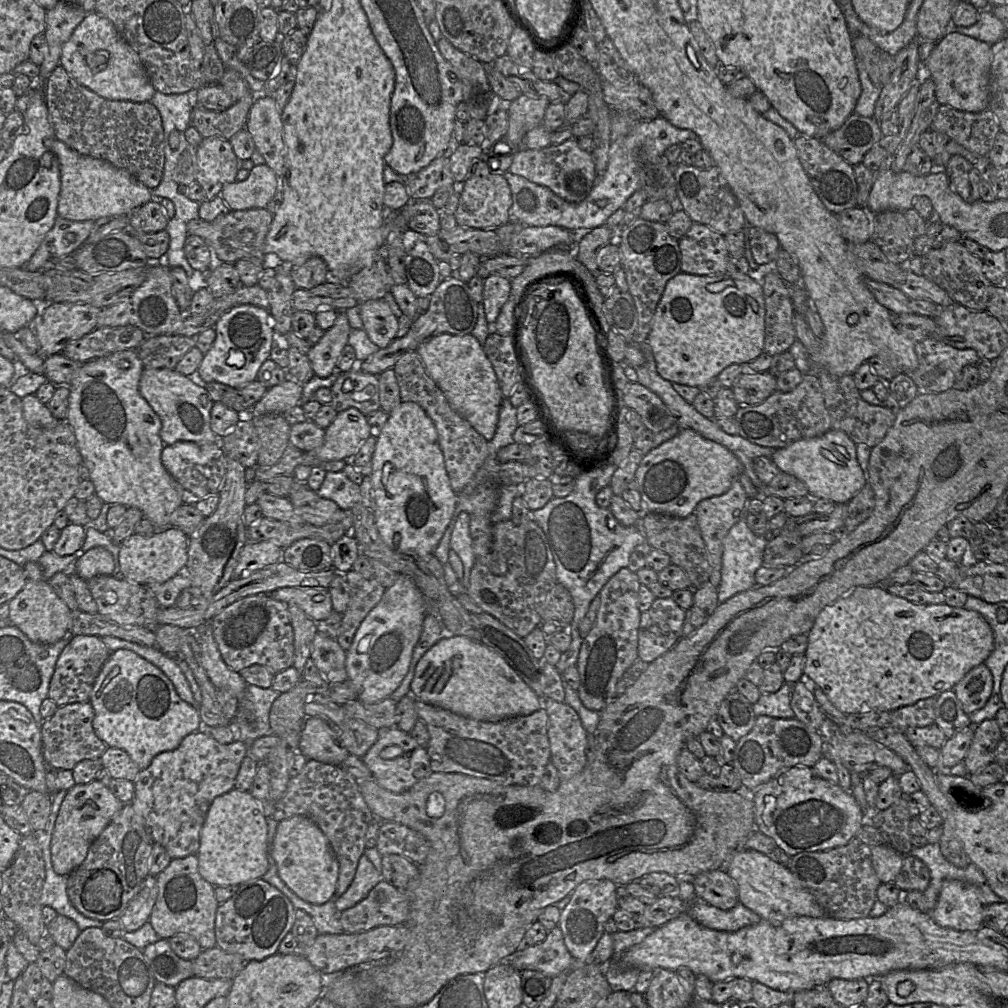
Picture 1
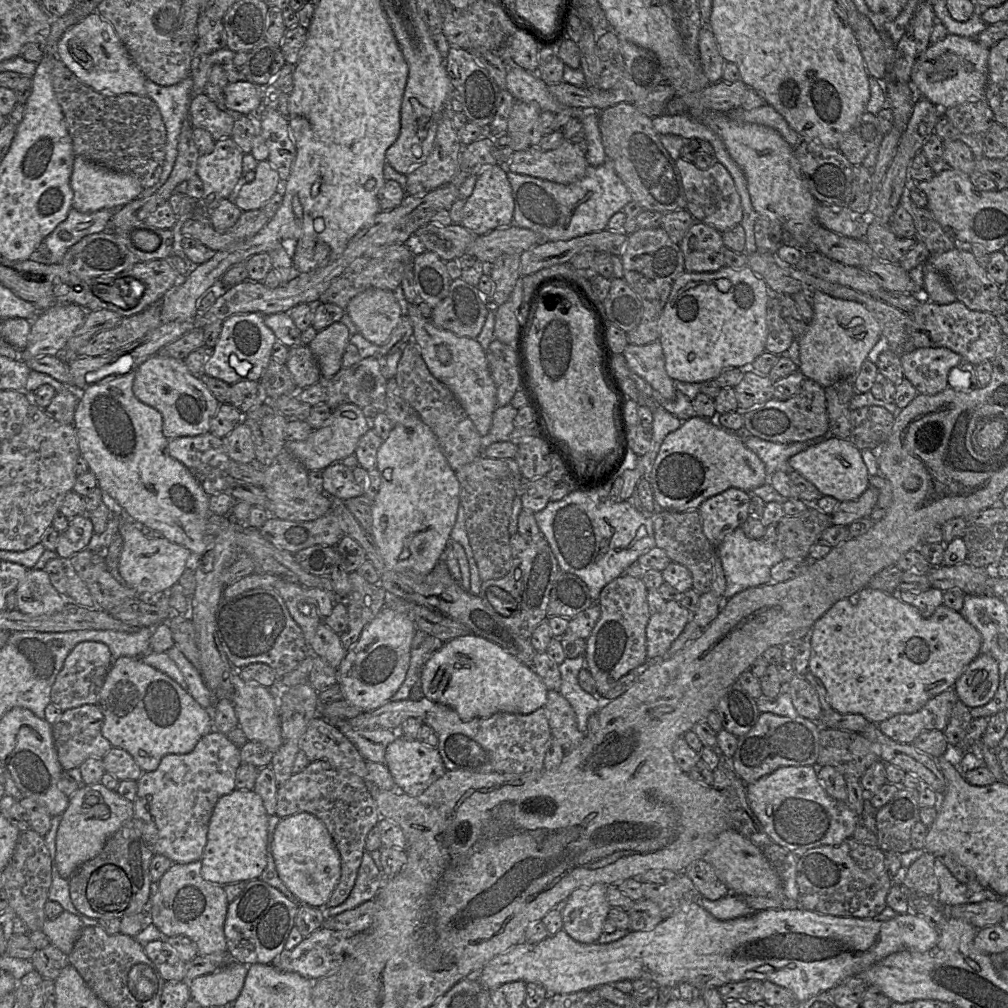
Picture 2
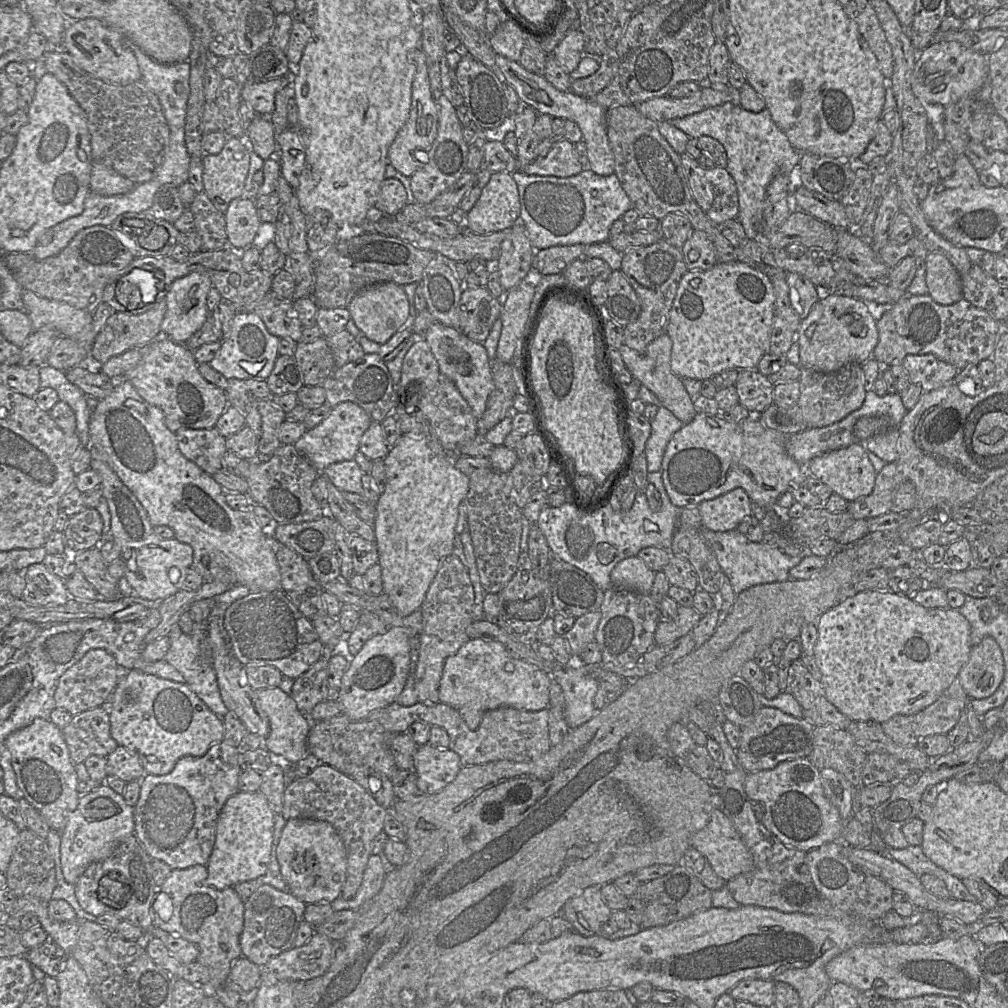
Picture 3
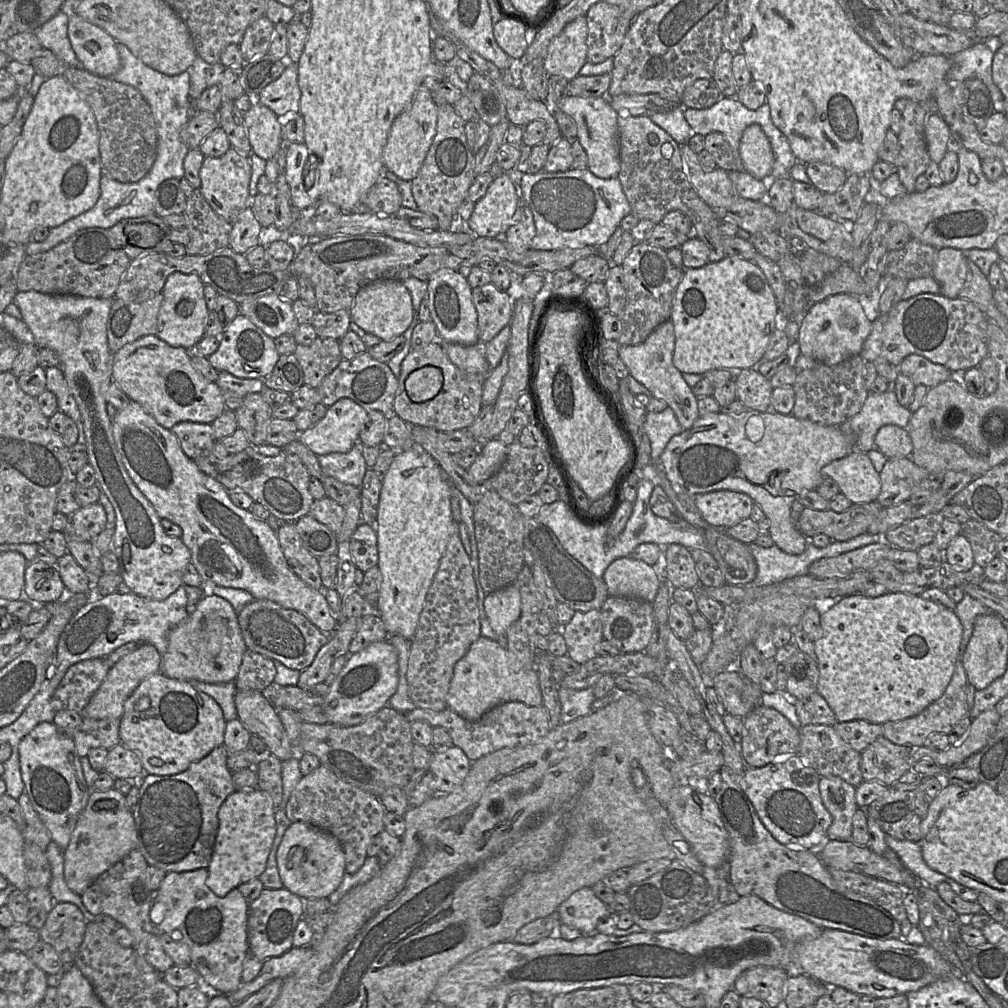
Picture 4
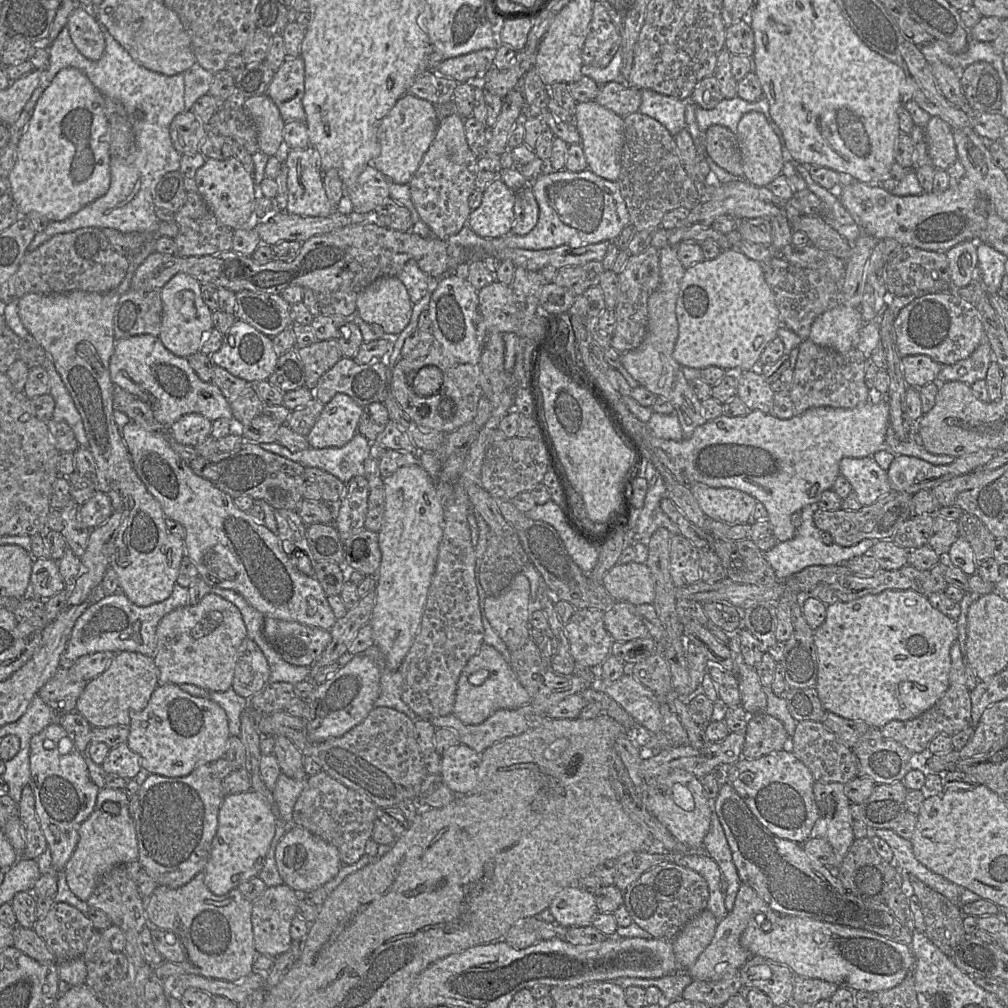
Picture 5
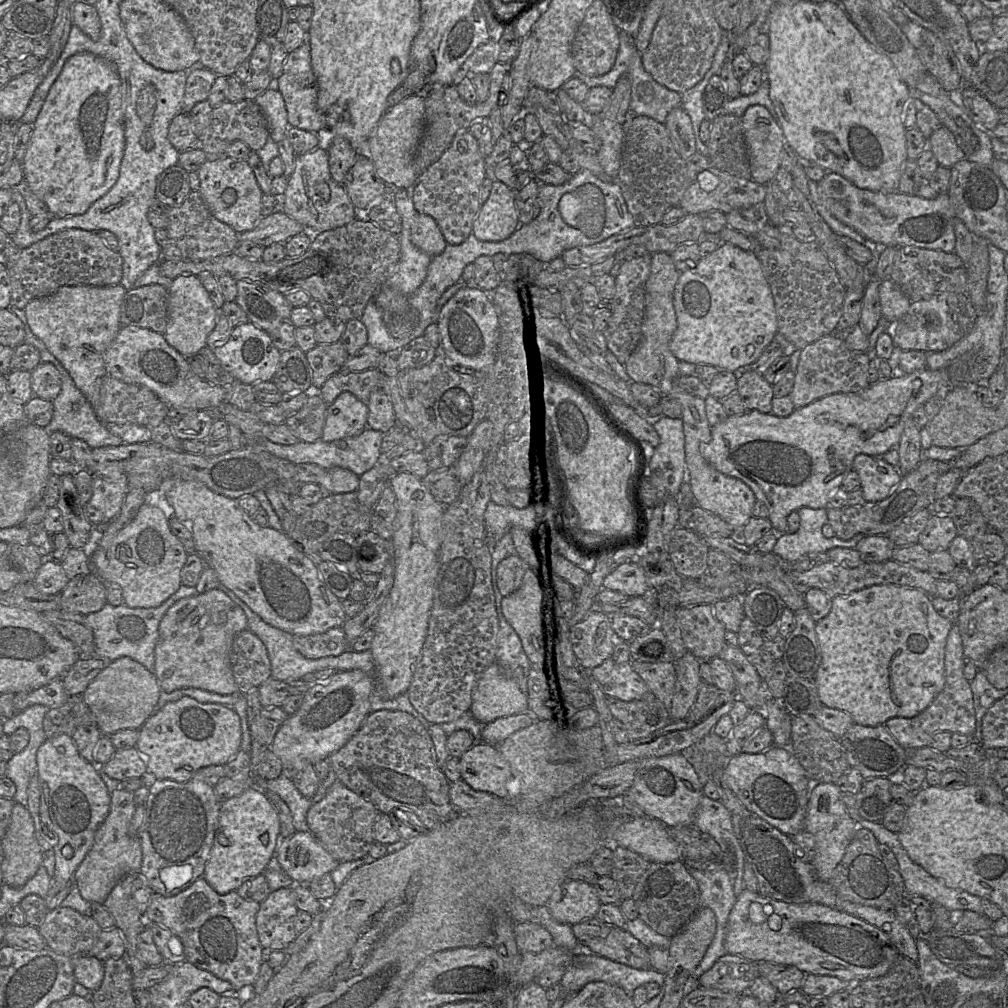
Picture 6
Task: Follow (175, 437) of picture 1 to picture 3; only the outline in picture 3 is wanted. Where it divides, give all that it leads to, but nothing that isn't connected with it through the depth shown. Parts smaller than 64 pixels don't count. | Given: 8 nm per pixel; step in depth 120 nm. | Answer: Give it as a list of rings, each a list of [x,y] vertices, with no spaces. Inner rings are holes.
[[[163,336],[149,343],[149,353],[122,379],[129,380],[146,402],[163,411],[165,425],[171,432],[176,433],[180,429],[214,428],[228,406],[225,391],[203,378],[194,352],[185,344]]]

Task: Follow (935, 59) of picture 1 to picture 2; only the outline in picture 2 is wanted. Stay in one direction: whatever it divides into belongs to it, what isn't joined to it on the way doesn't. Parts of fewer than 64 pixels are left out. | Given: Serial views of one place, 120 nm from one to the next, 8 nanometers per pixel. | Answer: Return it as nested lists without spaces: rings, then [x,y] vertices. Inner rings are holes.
[[[947,34],[919,58],[912,70],[911,82],[920,96],[946,108],[986,99],[989,56],[990,49],[975,39]]]

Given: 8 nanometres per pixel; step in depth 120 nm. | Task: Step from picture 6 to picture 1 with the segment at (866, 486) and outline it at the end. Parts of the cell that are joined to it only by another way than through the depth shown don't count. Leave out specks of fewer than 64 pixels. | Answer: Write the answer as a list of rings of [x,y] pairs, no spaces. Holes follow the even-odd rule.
[[[830,429],[818,437],[776,449],[771,460],[782,472],[802,481],[812,499],[847,504],[867,484],[865,473],[857,461],[856,445],[845,432]]]

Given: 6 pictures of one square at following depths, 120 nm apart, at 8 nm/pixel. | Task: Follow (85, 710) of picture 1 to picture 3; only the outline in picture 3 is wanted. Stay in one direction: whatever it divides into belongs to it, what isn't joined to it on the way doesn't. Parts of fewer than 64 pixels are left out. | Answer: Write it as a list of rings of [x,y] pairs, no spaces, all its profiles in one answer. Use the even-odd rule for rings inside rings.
[[[106,706],[73,716],[62,729],[62,734],[73,764],[84,763],[92,755],[107,757],[118,747],[118,743],[111,736]]]

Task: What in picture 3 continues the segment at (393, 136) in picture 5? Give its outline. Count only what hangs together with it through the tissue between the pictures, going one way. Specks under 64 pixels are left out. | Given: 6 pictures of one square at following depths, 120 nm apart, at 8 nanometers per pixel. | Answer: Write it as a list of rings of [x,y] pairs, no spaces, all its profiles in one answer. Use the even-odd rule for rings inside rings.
[[[417,49],[413,52],[413,63],[416,65],[416,73],[412,83],[409,119],[400,129],[395,140],[388,149],[388,164],[390,163],[398,172],[409,178],[420,165],[424,165],[415,159],[415,153],[417,151],[428,151],[438,132],[438,112],[432,98],[426,57],[422,49]]]

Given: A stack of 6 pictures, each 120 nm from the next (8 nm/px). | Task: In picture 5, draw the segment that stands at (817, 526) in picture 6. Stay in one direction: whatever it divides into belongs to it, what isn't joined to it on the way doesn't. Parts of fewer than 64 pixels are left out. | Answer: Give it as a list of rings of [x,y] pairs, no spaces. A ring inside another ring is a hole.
[[[808,505],[802,508],[800,510],[802,524],[796,529],[795,536],[790,540],[778,542],[772,549],[764,553],[764,557],[774,569],[775,575],[779,580],[786,580],[809,566],[845,564],[845,562],[853,557],[868,553],[875,542],[878,541],[864,539],[859,543],[848,547],[843,547],[836,543],[831,543],[830,545],[824,544],[821,541],[820,530],[816,527],[813,520],[813,515],[816,509],[816,505]]]

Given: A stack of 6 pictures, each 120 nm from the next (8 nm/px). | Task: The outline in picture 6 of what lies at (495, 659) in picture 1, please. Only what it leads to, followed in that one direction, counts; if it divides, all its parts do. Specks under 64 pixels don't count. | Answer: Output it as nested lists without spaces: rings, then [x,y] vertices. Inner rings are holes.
[[[492,664],[477,677],[476,685],[471,694],[469,713],[482,724],[504,716],[529,714],[526,694],[521,692],[518,684],[501,672],[497,664]]]

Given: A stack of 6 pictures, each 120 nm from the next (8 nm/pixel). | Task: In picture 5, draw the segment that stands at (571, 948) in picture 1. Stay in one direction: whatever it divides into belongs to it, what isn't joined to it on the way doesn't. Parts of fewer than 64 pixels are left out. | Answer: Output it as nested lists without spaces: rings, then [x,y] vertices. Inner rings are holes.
[[[578,885],[560,891],[548,909],[554,922],[566,928],[592,925],[599,912],[594,895]]]

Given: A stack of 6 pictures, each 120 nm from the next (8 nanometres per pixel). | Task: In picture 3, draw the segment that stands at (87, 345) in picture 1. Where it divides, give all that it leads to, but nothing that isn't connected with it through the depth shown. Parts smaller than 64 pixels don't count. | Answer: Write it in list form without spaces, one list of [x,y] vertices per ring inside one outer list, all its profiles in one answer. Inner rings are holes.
[[[166,297],[152,303],[153,308],[139,315],[116,312],[95,338],[90,357],[103,364],[125,351],[162,337],[161,324],[166,313]]]

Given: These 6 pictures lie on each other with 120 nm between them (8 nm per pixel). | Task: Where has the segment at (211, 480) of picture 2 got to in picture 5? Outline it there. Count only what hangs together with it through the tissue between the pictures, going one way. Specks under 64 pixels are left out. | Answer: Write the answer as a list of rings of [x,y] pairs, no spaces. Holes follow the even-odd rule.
[[[190,413],[176,420],[169,431],[178,443],[194,447],[211,434],[211,428],[212,421],[200,414]]]

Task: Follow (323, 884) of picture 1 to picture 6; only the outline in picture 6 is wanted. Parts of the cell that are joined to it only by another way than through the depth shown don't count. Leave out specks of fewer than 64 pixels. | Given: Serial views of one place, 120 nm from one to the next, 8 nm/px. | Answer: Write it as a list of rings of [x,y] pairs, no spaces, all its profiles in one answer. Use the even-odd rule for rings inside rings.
[[[309,830],[296,831],[292,836],[284,838],[276,857],[283,872],[294,880],[296,885],[308,884],[329,874],[339,864]]]

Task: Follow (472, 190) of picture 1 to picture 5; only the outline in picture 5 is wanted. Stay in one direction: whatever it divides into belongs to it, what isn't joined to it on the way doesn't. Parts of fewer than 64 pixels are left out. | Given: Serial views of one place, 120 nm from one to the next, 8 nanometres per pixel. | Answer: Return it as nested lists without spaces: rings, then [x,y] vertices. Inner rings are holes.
[[[497,178],[483,192],[481,205],[473,210],[467,225],[480,237],[496,238],[511,232],[515,192]]]

